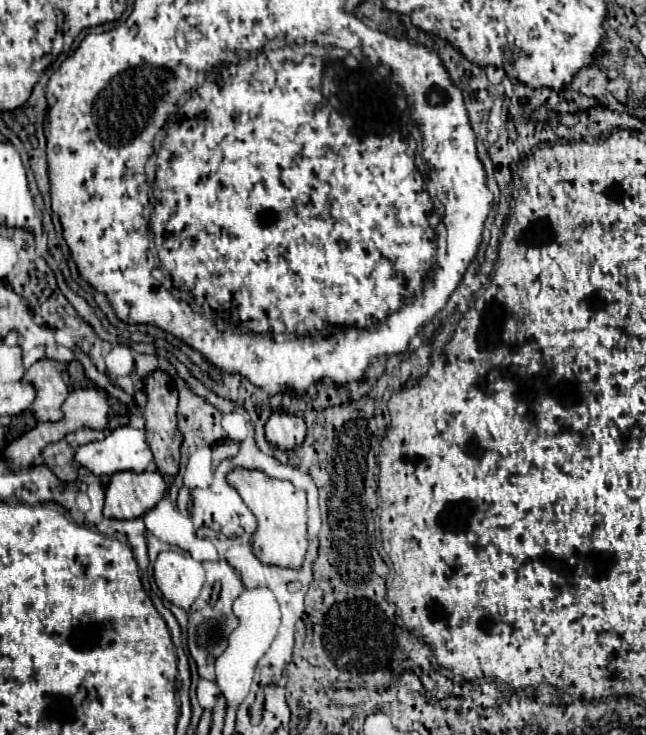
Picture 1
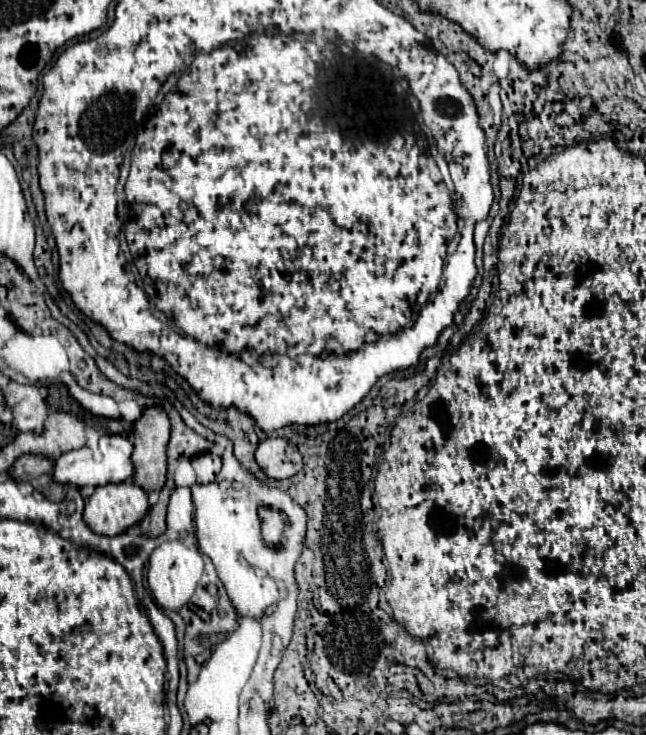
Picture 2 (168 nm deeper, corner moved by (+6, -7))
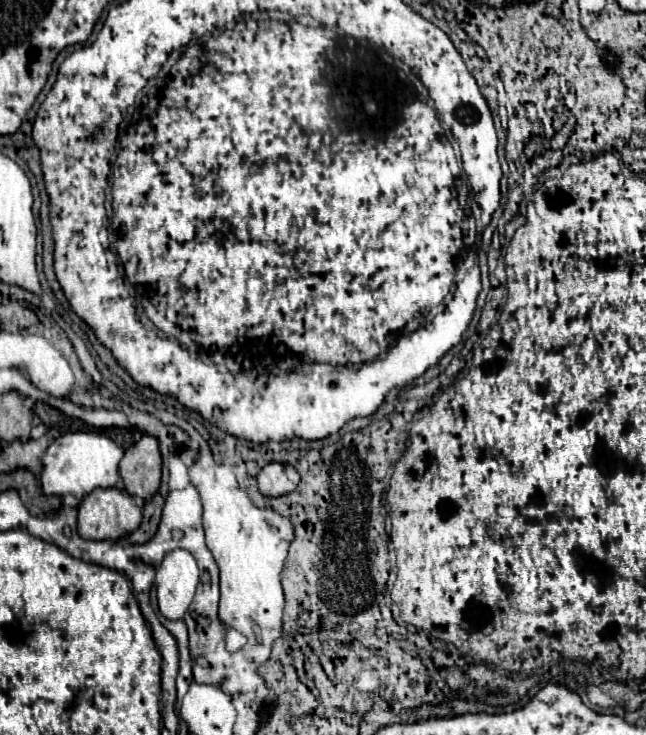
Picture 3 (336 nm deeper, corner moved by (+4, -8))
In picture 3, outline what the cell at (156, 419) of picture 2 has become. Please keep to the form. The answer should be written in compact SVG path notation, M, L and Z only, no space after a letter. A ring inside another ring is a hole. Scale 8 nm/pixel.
M144 434L134 446L130 446L120 460L120 476L124 490L136 498L150 500L162 482L162 456L160 442Z

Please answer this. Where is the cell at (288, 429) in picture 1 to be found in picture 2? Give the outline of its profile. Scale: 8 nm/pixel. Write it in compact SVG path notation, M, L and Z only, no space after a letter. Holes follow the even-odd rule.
M266 439L258 445L256 463L270 479L286 479L302 469L302 455L288 439Z

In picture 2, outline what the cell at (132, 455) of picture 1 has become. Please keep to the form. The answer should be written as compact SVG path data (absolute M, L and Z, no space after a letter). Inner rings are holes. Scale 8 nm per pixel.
M104 435L104 437L100 437L96 451L92 451L88 445L84 445L82 449L60 455L54 461L54 481L62 483L62 485L74 485L74 487L86 487L86 485L98 487L98 485L106 485L106 483L122 483L122 481L130 479L134 473L130 455L132 455L132 443L126 437Z

